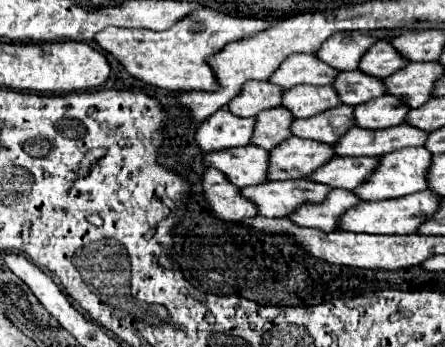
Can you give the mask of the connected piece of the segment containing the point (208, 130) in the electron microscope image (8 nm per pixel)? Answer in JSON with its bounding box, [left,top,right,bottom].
[196,109,254,151]

